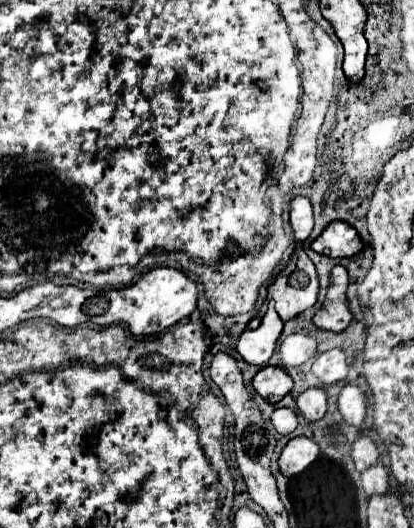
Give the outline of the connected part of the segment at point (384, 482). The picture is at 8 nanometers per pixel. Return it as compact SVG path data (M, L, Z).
M382 464L370 466L362 474L362 488L368 496L370 494L386 494L386 490L388 490L388 472L386 472L386 468Z

